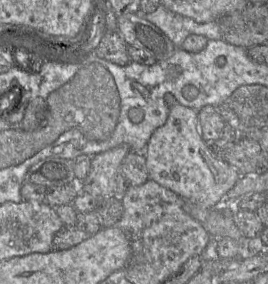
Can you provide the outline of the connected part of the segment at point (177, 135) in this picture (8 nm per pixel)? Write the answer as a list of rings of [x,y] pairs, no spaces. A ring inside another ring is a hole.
[[[167,94],[165,100],[170,109],[168,118],[164,125],[153,132],[143,152],[149,179],[171,190],[184,201],[205,208],[219,207],[240,179],[240,173],[219,158],[217,151],[204,141],[199,130],[198,111],[179,104],[171,94]]]

